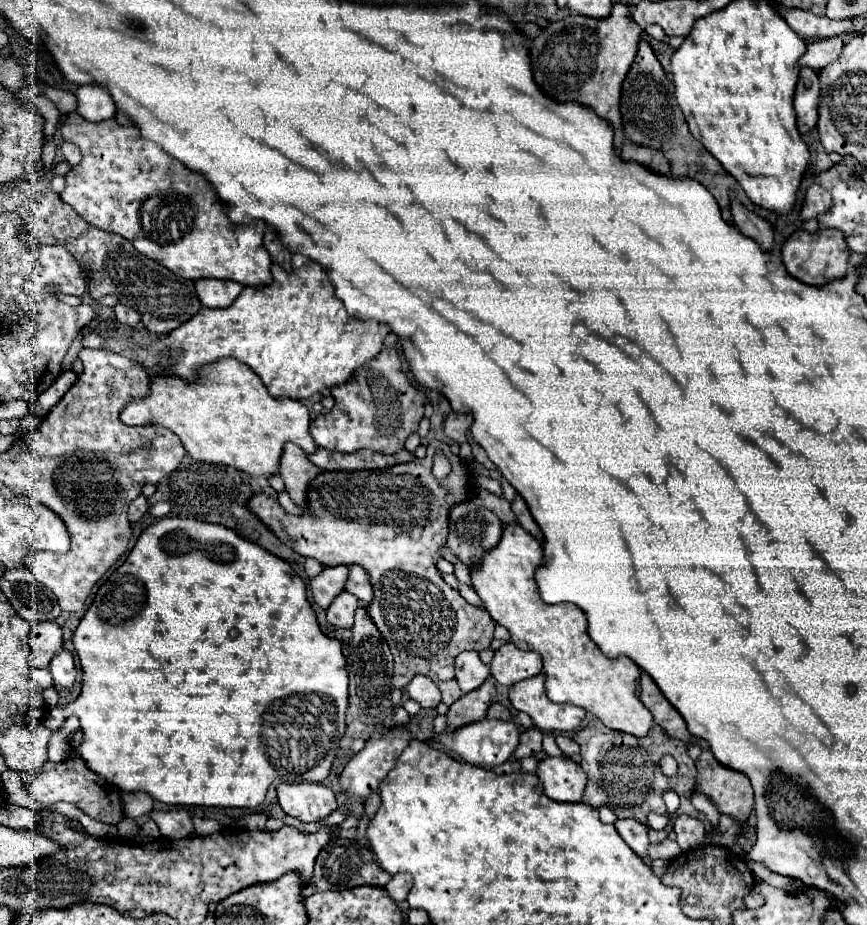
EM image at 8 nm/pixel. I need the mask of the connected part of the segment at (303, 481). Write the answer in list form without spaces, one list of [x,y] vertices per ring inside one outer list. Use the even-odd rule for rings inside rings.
[[[288,442],[284,446],[282,458],[280,458],[280,476],[284,478],[284,486],[286,486],[286,492],[290,494],[292,502],[298,504],[300,508],[304,508],[308,484],[318,472],[320,472],[320,468],[316,468],[308,460],[308,456],[302,448],[298,448],[292,442]]]

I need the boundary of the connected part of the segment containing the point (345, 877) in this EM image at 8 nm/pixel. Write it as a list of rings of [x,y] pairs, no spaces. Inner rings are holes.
[[[336,836],[320,850],[320,854],[316,858],[314,874],[308,882],[308,886],[302,890],[302,898],[312,896],[314,892],[336,890],[336,888],[354,888],[354,886],[362,886],[362,884],[376,884],[376,886],[384,888],[390,878],[392,876],[380,868],[380,864],[376,862],[370,848],[358,848],[350,840]]]

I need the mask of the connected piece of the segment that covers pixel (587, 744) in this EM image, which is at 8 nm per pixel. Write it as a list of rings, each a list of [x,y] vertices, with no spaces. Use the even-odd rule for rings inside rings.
[[[592,720],[588,726],[580,728],[574,734],[574,740],[580,744],[580,766],[588,774],[588,788],[584,790],[582,802],[594,808],[608,806],[616,812],[618,818],[634,818],[640,824],[646,824],[646,816],[650,812],[668,814],[662,794],[666,790],[674,790],[680,794],[680,814],[688,814],[698,818],[700,812],[690,808],[690,774],[692,774],[692,792],[696,788],[696,762],[688,756],[686,742],[670,738],[664,734],[660,726],[652,726],[648,736],[642,740],[636,736],[628,736],[616,730],[606,728],[600,720]],[[662,756],[674,756],[678,762],[678,774],[674,778],[666,778],[658,766]]]

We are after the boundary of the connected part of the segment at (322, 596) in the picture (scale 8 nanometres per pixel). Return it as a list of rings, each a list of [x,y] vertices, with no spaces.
[[[326,566],[318,576],[310,580],[314,602],[320,608],[328,608],[332,600],[344,590],[346,578],[348,578],[348,566],[334,566],[334,568]]]

